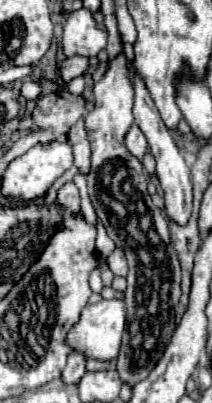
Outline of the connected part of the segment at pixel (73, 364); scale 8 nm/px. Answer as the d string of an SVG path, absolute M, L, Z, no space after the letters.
M69 354L61 380L65 384L79 384L83 374L85 374L85 358L81 358L81 354Z

